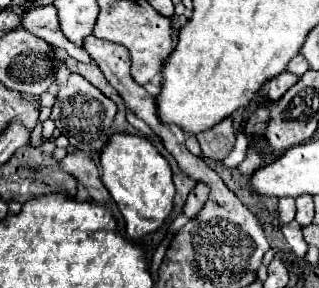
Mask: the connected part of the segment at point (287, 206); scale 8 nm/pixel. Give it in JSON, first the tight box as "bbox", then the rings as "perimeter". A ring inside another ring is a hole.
{"bbox":[278,198,296,222],"perimeter":[[[280,198],[278,210],[280,210],[280,220],[282,222],[292,222],[294,220],[294,214],[296,214],[294,198]]]}

